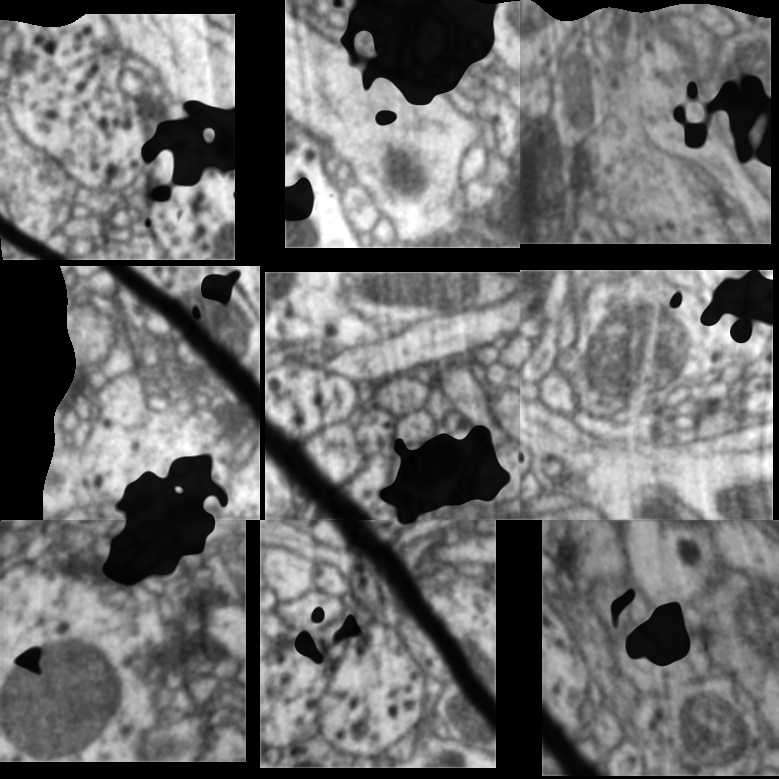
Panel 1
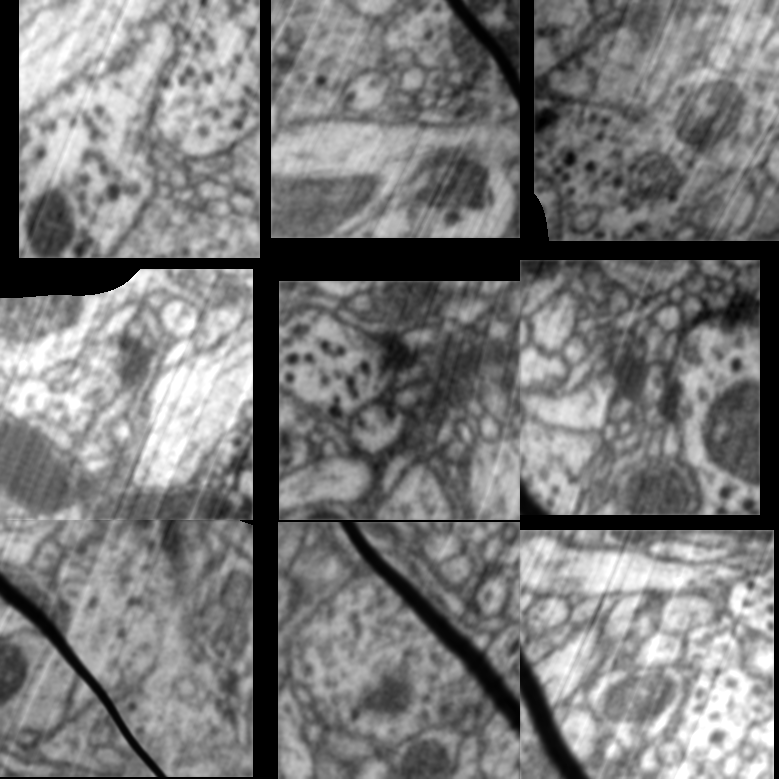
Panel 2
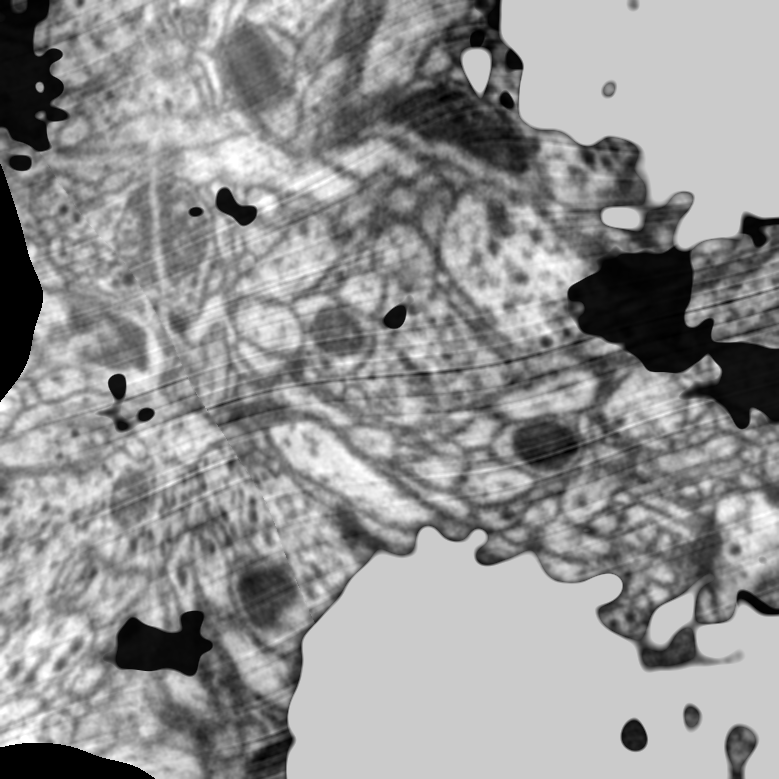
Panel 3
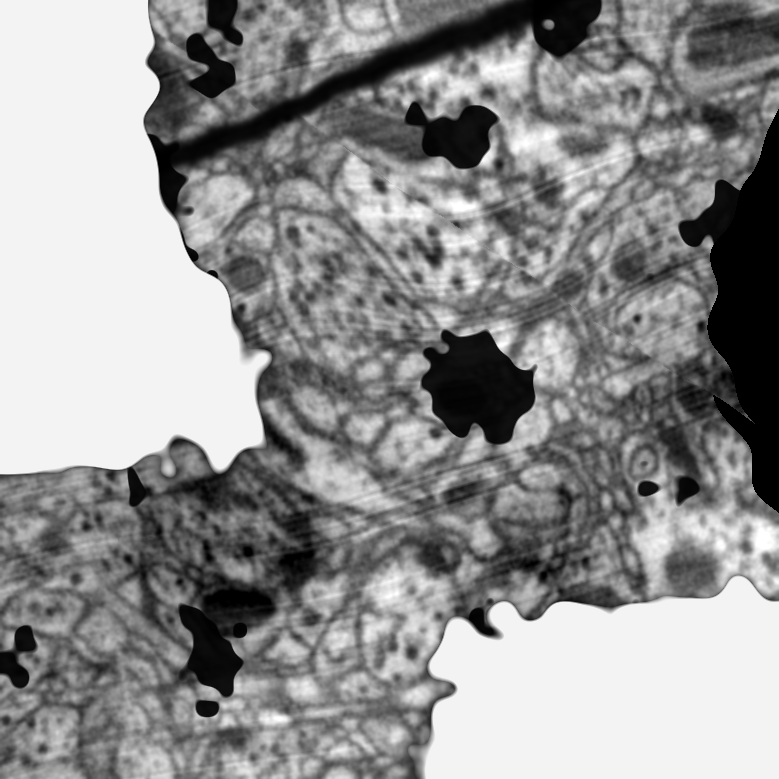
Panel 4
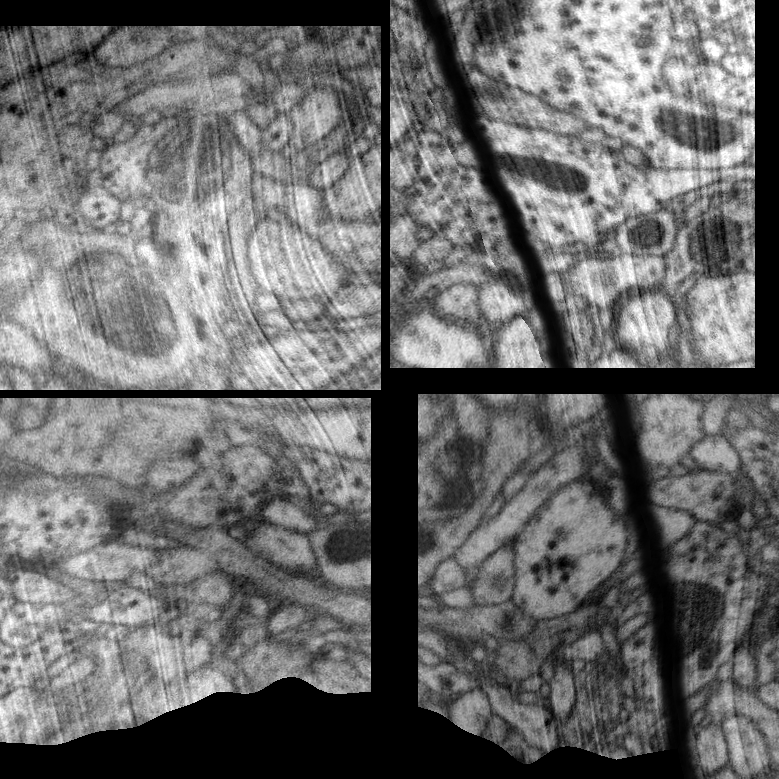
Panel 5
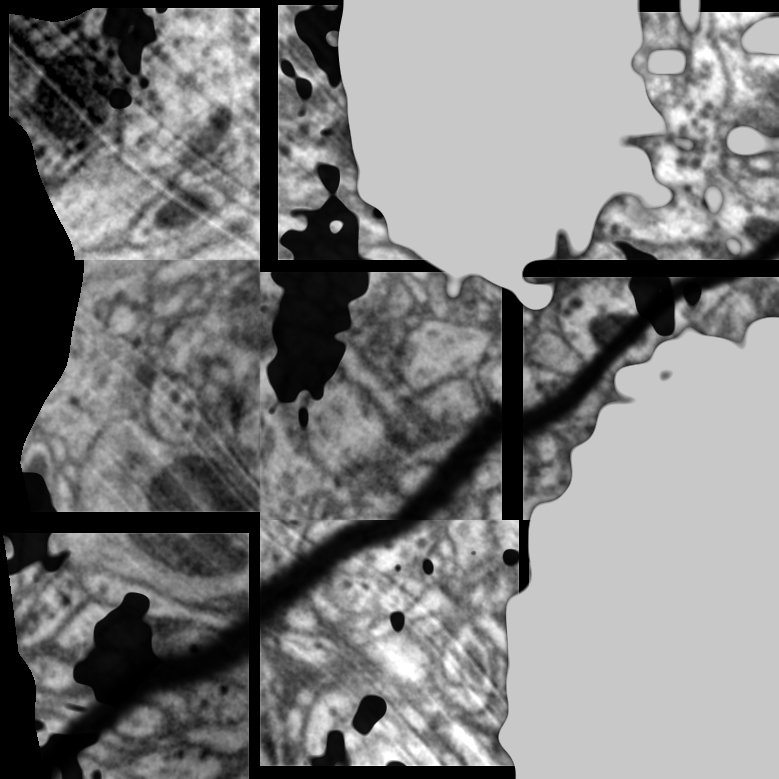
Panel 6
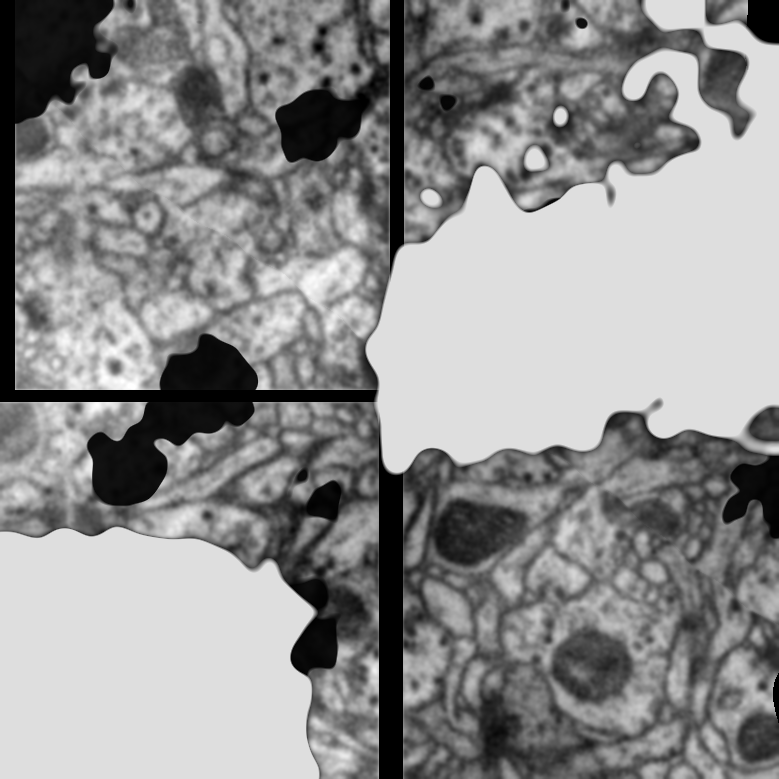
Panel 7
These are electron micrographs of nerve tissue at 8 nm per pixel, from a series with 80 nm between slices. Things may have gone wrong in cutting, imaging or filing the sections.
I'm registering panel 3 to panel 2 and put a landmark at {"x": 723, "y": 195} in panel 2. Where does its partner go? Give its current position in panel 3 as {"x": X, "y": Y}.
{"x": 138, "y": 611}

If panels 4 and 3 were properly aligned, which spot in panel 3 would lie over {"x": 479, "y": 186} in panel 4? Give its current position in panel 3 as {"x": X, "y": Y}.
{"x": 565, "y": 213}

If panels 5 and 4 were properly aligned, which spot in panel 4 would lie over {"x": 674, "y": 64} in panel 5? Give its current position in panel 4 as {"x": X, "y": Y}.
{"x": 544, "y": 57}

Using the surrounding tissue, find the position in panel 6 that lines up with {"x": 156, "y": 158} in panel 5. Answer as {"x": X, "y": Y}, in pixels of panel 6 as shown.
{"x": 233, "y": 315}

